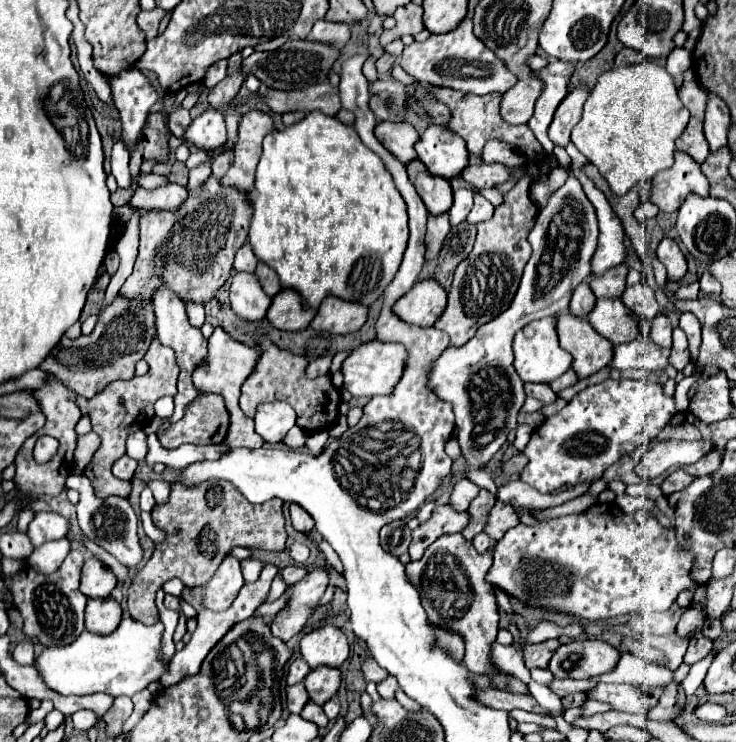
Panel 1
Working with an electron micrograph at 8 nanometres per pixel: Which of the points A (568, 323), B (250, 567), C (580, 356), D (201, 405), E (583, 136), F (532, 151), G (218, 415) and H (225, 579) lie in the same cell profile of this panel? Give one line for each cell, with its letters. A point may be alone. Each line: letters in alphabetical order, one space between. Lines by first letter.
A C
B
D G
E
F
H

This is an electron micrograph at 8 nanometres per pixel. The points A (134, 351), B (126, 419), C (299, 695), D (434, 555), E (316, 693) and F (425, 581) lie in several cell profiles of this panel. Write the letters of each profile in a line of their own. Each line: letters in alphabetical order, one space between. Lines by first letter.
A
B
C
D F
E

